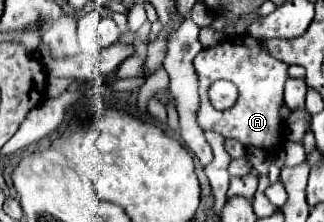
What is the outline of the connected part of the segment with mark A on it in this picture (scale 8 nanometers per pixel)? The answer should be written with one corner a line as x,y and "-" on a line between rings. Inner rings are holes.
243,35
229,37
223,43
203,49
195,59
193,67
199,77
199,111
197,123
205,131
219,131
223,137
239,139
245,147
255,145
269,153
275,153
283,143
283,129
279,119
279,107
283,103
283,85
287,81
287,65
269,57
261,39
-
227,79
239,89
239,97
231,109
217,111
207,99
209,83

